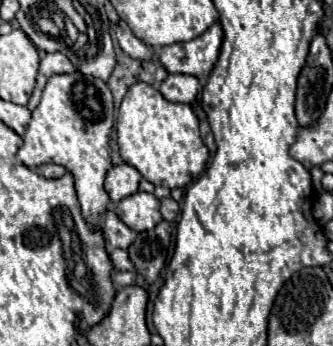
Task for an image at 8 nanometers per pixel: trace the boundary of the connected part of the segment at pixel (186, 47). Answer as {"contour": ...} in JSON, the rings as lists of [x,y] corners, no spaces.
{"contour":[[[214,23],[200,37],[162,47],[160,61],[168,73],[188,73],[198,79],[208,77],[222,45],[222,27]]]}

